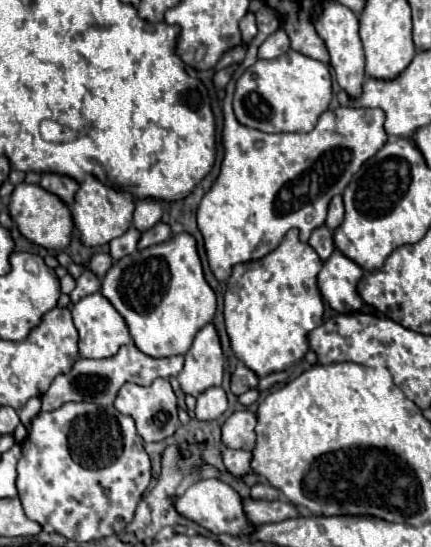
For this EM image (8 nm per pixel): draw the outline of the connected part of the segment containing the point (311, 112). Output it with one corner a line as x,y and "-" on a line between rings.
295,50
275,60
257,60
235,84
233,112
235,118
261,132
311,132
317,118
329,108
333,98
329,68

